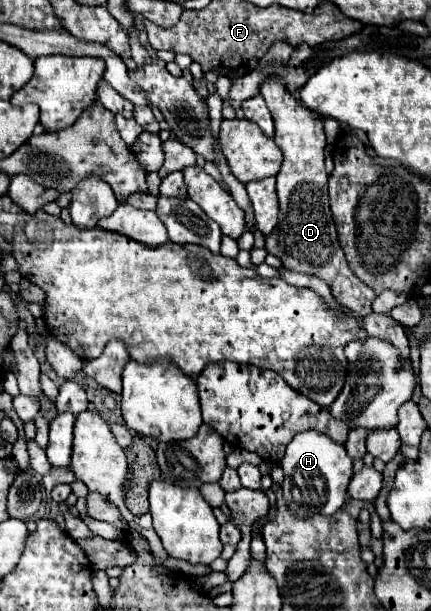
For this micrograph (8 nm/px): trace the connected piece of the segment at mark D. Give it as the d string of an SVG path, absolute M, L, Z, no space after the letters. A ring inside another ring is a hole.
M269 78L261 84L261 96L275 120L275 144L281 148L285 160L277 174L277 196L279 196L279 224L265 238L265 250L281 260L287 270L313 274L323 278L333 298L353 310L357 316L371 314L375 292L367 288L357 276L351 274L345 254L339 248L337 230L331 218L327 200L327 170L325 170L325 132L321 118L313 110L305 108L295 100L283 86L281 80Z

